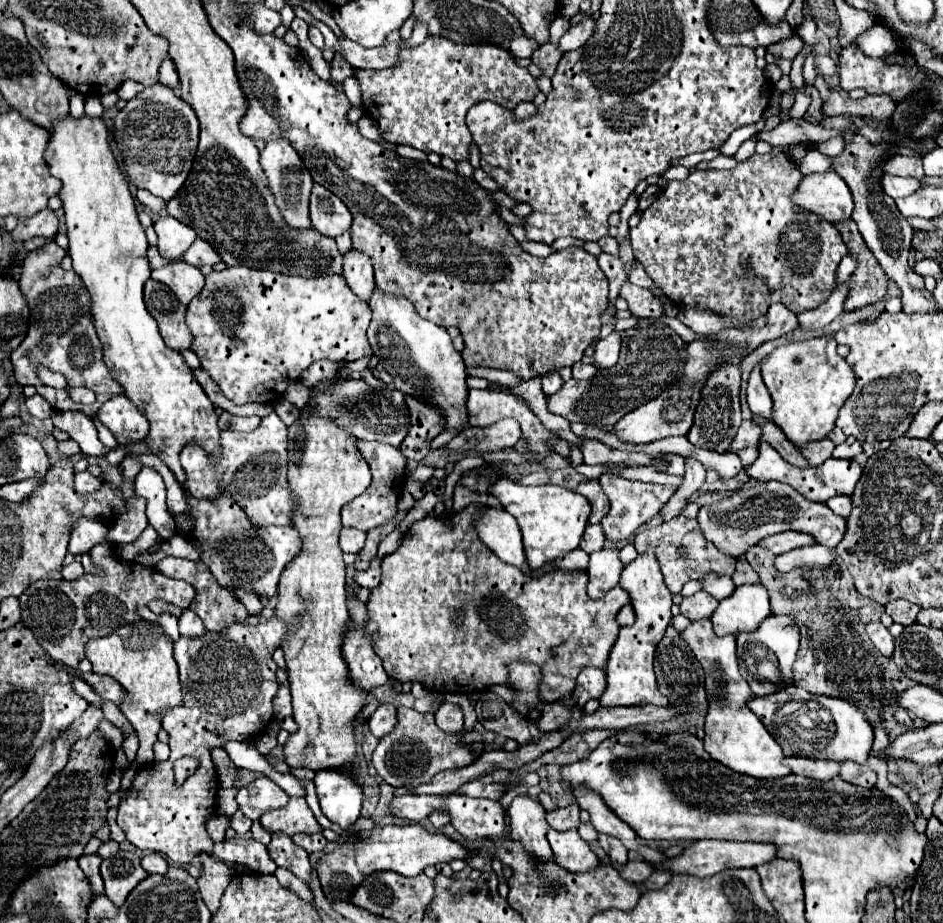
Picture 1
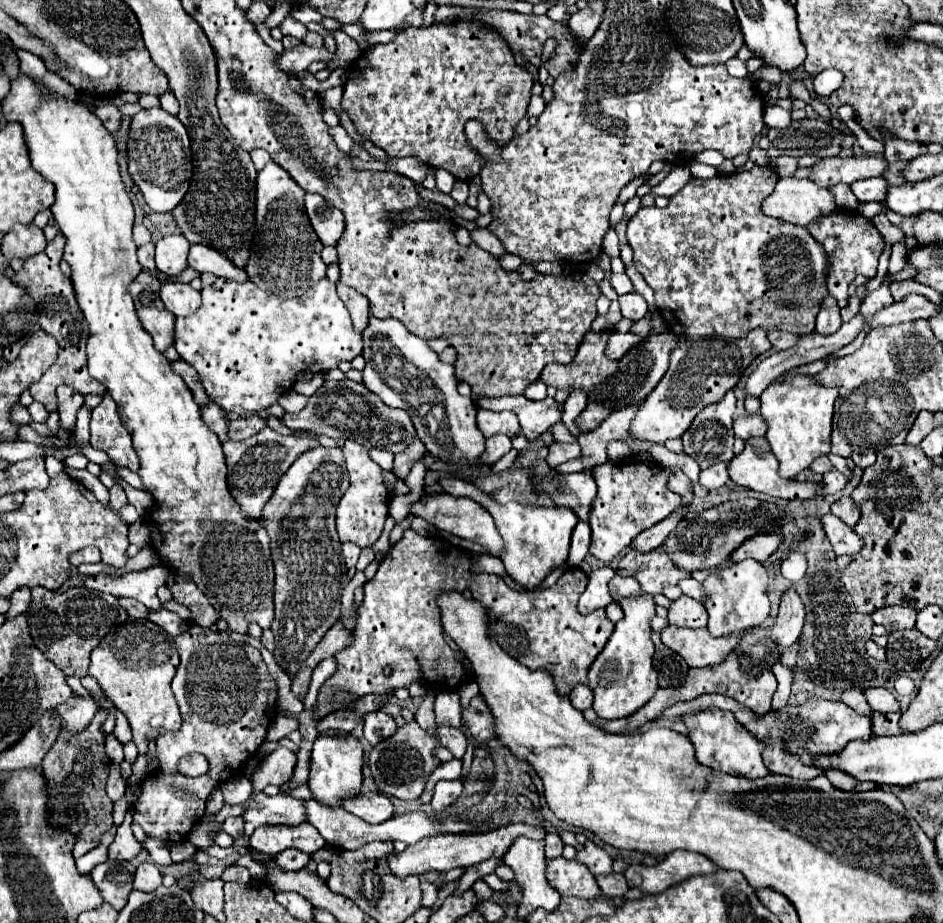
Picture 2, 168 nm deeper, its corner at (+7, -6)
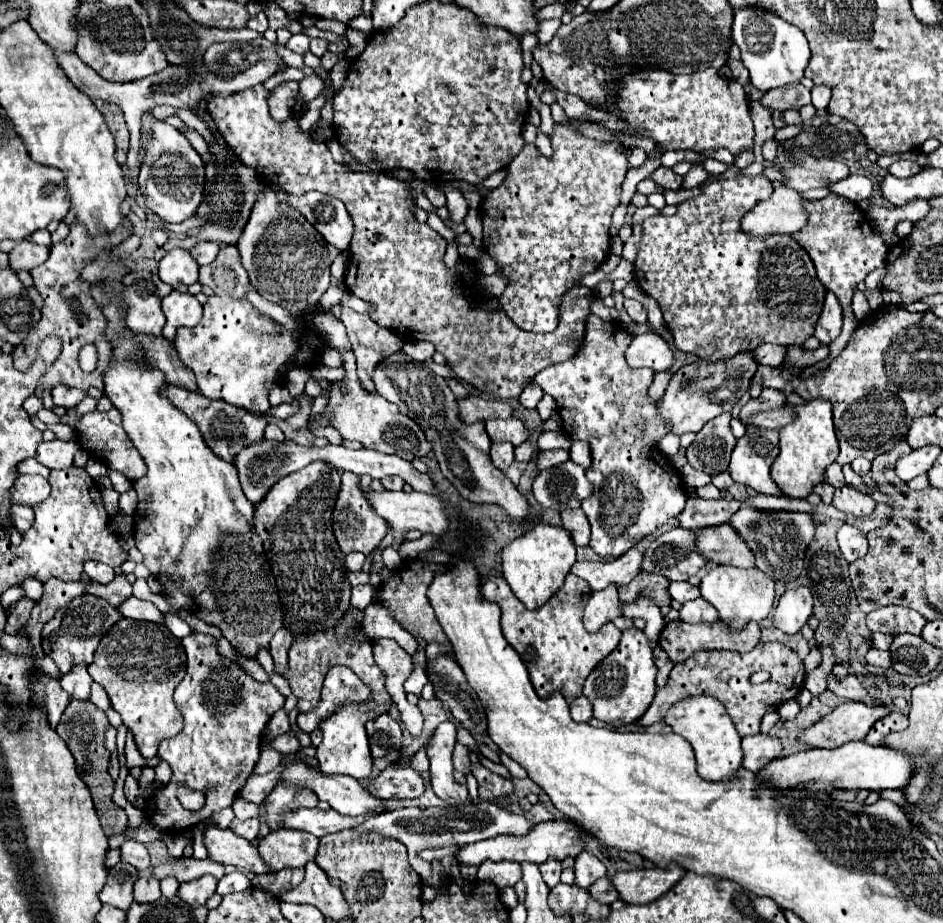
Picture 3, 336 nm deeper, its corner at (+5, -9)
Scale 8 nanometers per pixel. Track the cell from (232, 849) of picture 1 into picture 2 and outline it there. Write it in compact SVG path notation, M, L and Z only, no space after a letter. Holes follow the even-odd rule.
M234 864L234 866L228 866L228 868L224 870L222 880L224 880L224 882L240 882L240 884L246 884L246 882L252 880L252 876L250 876L250 870L248 870L248 868Z

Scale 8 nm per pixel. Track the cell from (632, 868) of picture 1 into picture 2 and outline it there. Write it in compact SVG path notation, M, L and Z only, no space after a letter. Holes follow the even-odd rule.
M612 872L612 874L606 874L606 876L598 876L596 882L598 882L600 890L610 898L620 898L628 892L628 882L626 882L624 874Z

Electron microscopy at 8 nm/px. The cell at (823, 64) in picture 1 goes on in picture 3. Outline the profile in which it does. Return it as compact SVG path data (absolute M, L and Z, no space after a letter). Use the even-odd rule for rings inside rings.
M814 87L812 89L812 105L816 109L826 109L830 101L830 89L828 87Z

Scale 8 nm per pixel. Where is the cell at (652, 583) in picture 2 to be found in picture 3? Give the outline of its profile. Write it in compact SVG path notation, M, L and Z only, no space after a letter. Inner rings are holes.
M640 573L636 575L636 579L632 579L630 585L626 587L618 587L620 593L620 601L632 603L638 597L648 597L654 605L662 607L662 605L670 605L670 595L668 595L668 579L660 577L660 575L650 575L650 573Z

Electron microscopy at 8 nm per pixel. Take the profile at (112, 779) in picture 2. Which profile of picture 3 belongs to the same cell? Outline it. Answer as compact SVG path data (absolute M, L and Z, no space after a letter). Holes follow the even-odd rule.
M126 841L122 847L122 859L130 865L134 865L138 871L144 871L150 867L150 855L146 851L146 847L138 841Z

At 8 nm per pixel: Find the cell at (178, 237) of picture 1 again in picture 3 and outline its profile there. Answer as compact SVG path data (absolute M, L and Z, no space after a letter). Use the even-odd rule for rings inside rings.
M184 249L168 251L160 261L160 279L172 289L198 281L198 263Z

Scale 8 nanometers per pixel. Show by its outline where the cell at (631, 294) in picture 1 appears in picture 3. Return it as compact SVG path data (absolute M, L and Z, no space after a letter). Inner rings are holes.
M624 299L624 309L636 323L646 323L646 309L636 299Z

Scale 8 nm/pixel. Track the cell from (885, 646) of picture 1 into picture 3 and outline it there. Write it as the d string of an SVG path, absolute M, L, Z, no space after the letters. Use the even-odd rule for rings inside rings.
M870 649L866 653L866 663L874 665L874 667L888 669L890 667L890 653L888 651L878 651L878 649Z

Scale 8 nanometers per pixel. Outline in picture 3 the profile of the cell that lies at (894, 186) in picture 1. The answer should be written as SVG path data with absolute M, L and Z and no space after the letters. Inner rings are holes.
M850 175L848 179L842 179L840 183L832 183L832 187L828 187L832 193L842 195L854 203L868 199L872 193L872 181L864 175Z

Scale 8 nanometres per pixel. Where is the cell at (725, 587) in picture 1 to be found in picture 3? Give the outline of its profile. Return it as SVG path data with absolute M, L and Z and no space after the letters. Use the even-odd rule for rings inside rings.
M674 581L674 583L670 583L670 595L672 595L674 601L686 603L686 601L698 599L700 597L700 591L698 591L698 587L694 587L694 585L686 583L686 581L682 581L682 583Z

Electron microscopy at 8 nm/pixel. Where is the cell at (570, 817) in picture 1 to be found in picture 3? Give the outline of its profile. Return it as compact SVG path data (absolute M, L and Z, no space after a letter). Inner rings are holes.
M550 859L550 861L546 861L546 863L540 865L540 873L542 873L542 877L544 877L544 883L552 889L552 887L556 887L556 883L560 883L562 865L560 865L560 861Z

